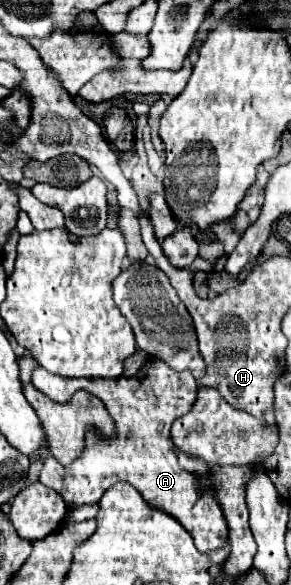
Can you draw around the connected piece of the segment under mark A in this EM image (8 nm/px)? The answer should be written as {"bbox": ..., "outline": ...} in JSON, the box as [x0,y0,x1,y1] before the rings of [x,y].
{"bbox":[33,358,227,552],"outline":[[[151,358],[139,370],[137,386],[123,386],[123,378],[63,378],[57,374],[49,374],[45,368],[37,368],[33,372],[33,386],[57,402],[67,402],[79,388],[83,388],[103,400],[117,426],[117,438],[113,440],[103,440],[91,432],[87,436],[87,448],[83,456],[67,468],[69,474],[55,472],[53,456],[43,462],[39,480],[45,486],[57,490],[69,508],[97,504],[105,490],[109,490],[109,486],[125,480],[133,484],[149,504],[175,516],[193,536],[195,546],[201,552],[225,546],[227,524],[219,502],[211,494],[201,494],[199,488],[201,484],[205,484],[205,474],[211,470],[211,466],[187,458],[169,440],[171,422],[183,416],[197,398],[197,384],[189,370],[177,372],[165,366],[165,362],[157,362],[157,358]]]}

